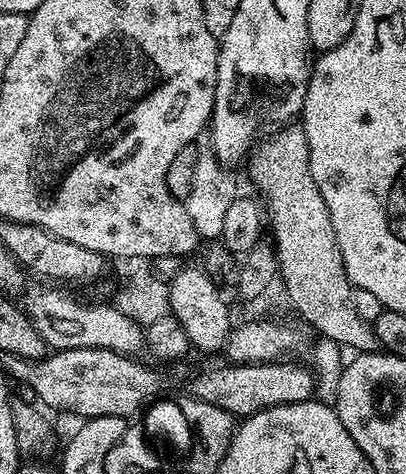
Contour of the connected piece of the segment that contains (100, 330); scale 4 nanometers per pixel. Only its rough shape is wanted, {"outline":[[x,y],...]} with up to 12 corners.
{"outline":[[57,285],[19,299],[54,352],[101,347],[136,356],[143,327],[112,302]]}

